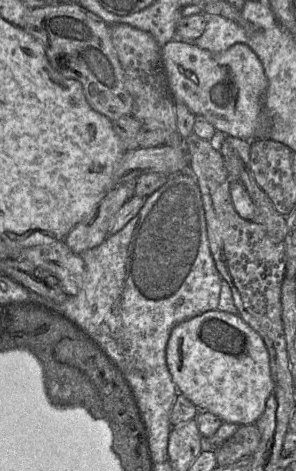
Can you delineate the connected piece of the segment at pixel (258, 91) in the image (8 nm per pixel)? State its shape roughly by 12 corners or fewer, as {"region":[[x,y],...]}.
{"region":[[248,45],[161,55],[176,102],[257,140],[268,79]]}

